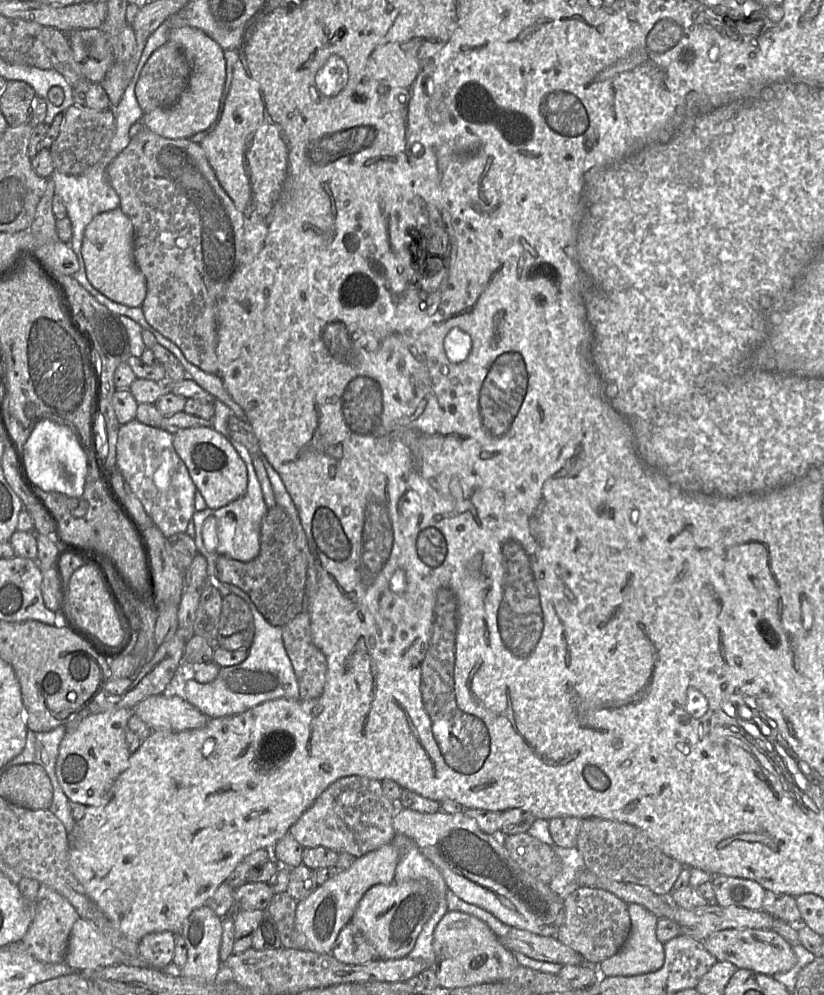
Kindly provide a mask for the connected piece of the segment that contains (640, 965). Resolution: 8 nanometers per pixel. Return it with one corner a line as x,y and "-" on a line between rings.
627,904
631,928
626,942
613,956
598,964
602,978
611,976
635,976
659,970
664,964
664,949
656,937
657,918
640,904

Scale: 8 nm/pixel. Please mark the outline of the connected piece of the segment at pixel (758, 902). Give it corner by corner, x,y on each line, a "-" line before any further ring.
718,875
713,876
711,882
716,904
723,907
736,906
757,911
762,909
766,890
756,881

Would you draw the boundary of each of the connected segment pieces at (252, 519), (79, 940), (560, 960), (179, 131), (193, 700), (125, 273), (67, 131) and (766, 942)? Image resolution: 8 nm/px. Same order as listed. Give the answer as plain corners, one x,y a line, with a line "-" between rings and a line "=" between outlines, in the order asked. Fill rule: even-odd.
214,400
215,413
211,420
211,427
227,437
236,449
247,467
248,485
246,493
239,499
218,509
204,509
195,511
192,521
195,526
195,544
197,551
207,560
207,584
210,576
216,578
216,562
220,555
226,555
233,559
248,562
257,557
260,551
260,530
263,518
269,510
263,498
261,485
253,466
252,456
249,450
230,436
228,420
234,415
232,410
219,400
=
79,918
70,933
64,962
73,969
90,973
99,968
129,965
133,958
117,949
88,921
=
512,928
505,936
499,937
499,940
510,952
522,953
535,960
561,966
585,963
580,954
563,945
555,937
=
190,26
173,28
169,41
179,46
191,64
191,75
185,91
170,107
144,113
141,122
154,133
169,139
189,139
214,126
225,100
226,59
223,49
203,31
=
232,584
225,585
233,594
245,600
253,614
253,644
248,650
248,657
242,663
220,667
217,677
212,682
201,683
194,678
187,679
183,698
209,718
240,714
269,700
300,699
299,684
283,644
282,627
271,625
242,589
=
120,209
101,213
87,225
81,247
87,278
110,300
128,307
141,307
147,295
146,279
134,259
134,228
=
75,103
63,114
65,119
60,134
50,148
52,160
57,171
69,176
79,176
106,155
116,130
114,111
96,111
=
732,928
720,930
708,936
703,941
703,945
717,961
730,962
738,969
749,969
768,976
787,972
797,962
792,946
772,929

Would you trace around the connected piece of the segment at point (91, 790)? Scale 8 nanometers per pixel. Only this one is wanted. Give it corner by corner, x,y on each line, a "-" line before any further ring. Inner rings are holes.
121,708
85,717
75,730
64,736
56,761
56,775
68,799
88,806
99,806
116,779
130,765
131,752
126,741
126,728
132,708

